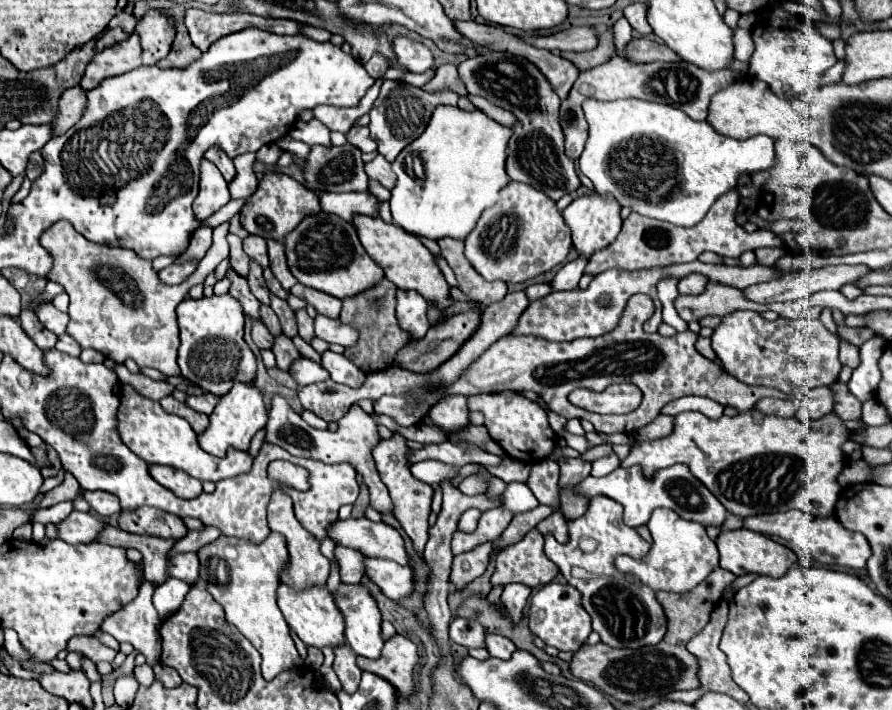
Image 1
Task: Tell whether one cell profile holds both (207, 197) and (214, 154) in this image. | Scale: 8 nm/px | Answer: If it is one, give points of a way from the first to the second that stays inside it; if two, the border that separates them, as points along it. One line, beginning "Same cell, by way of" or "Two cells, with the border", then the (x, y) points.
Two cells, with the border (203, 159), (213, 162), (214, 166), (216, 166), (216, 168), (220, 170), (222, 176), (226, 179), (226, 182), (229, 183)

